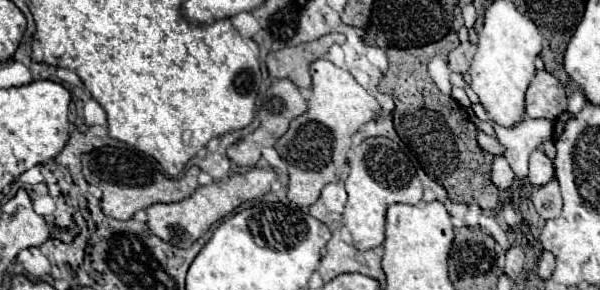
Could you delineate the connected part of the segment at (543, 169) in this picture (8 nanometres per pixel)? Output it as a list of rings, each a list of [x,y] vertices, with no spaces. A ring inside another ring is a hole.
[[[535,149],[529,159],[529,181],[535,187],[547,185],[551,179],[555,179],[555,169],[551,159],[545,155],[543,149]]]

